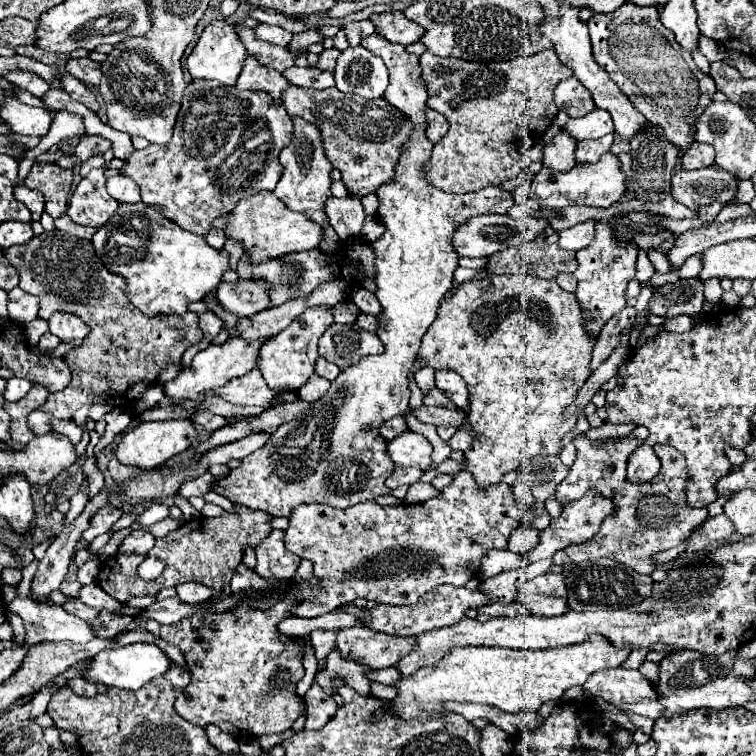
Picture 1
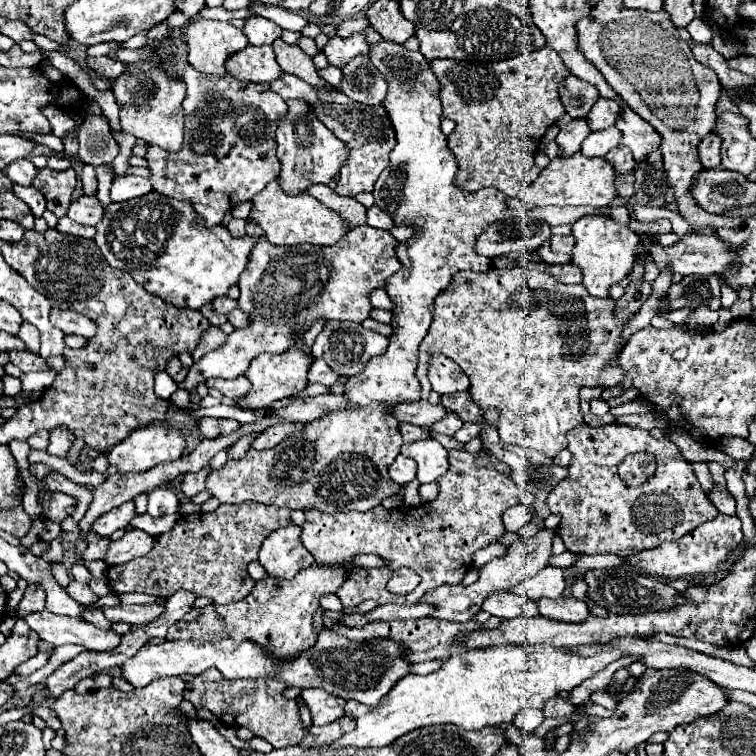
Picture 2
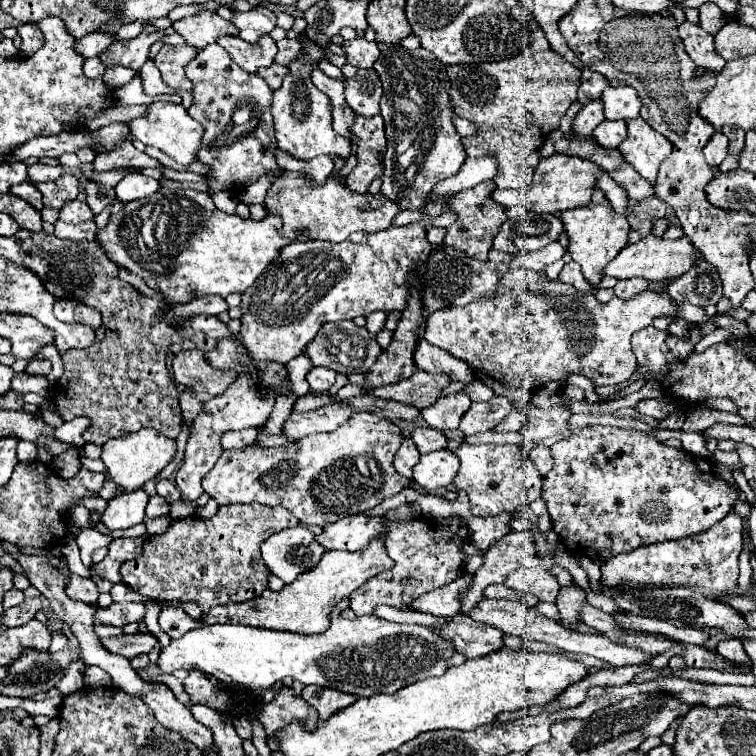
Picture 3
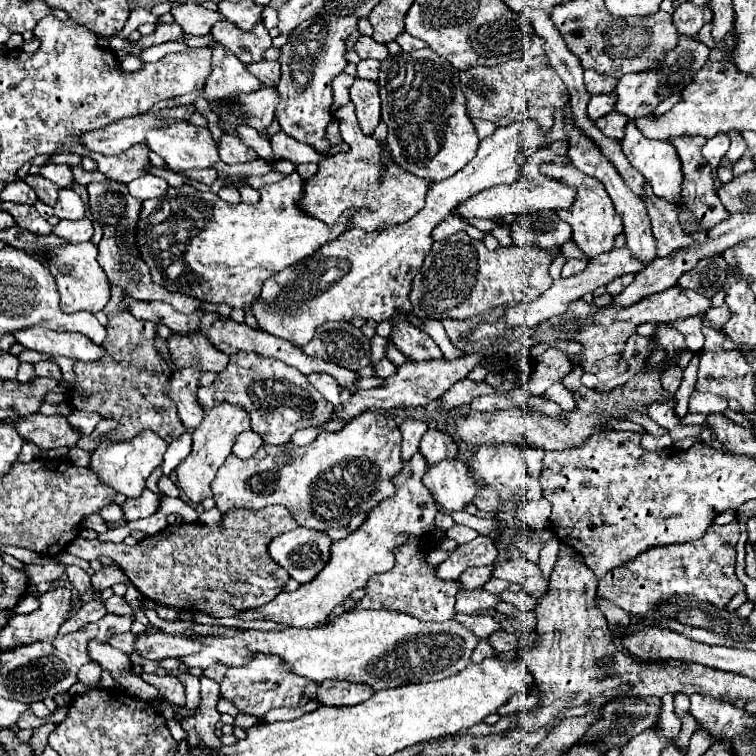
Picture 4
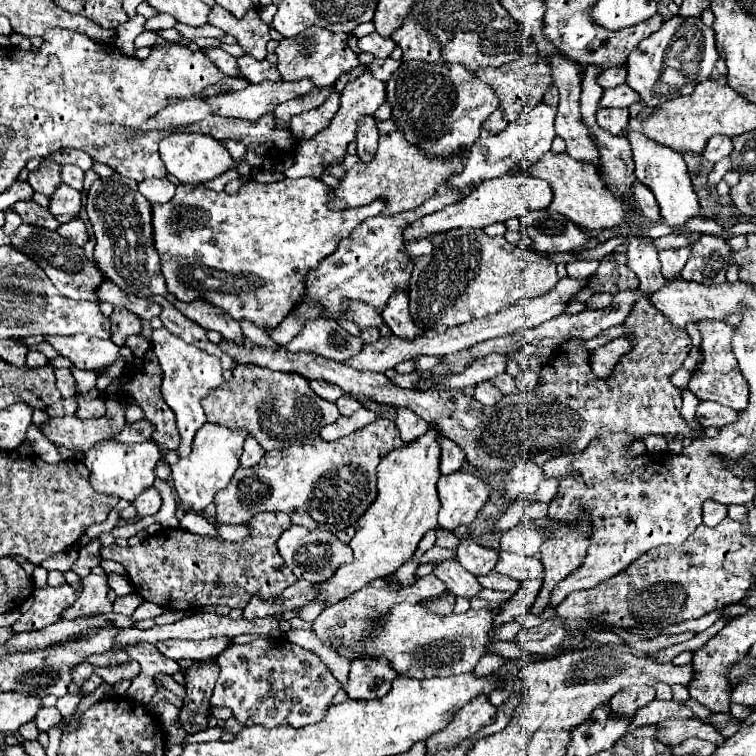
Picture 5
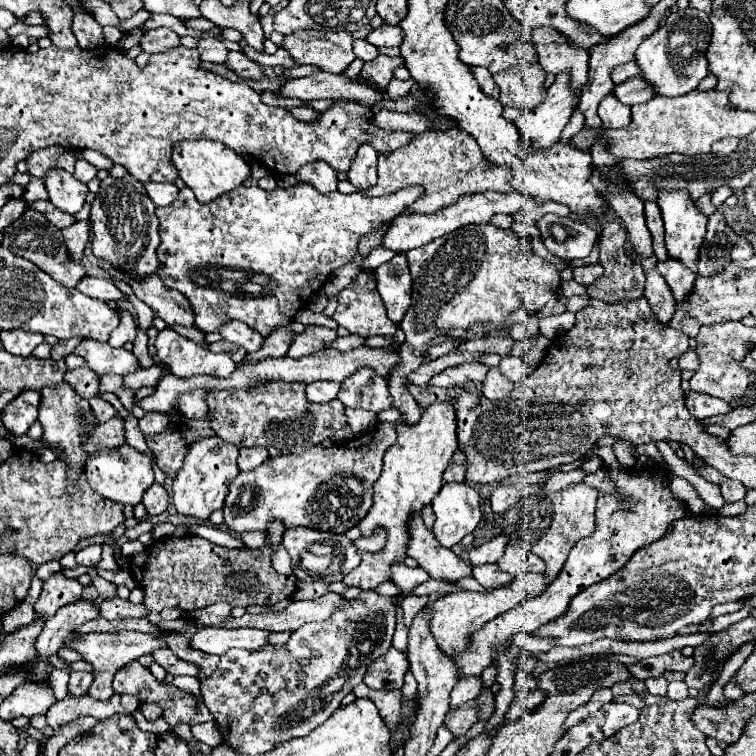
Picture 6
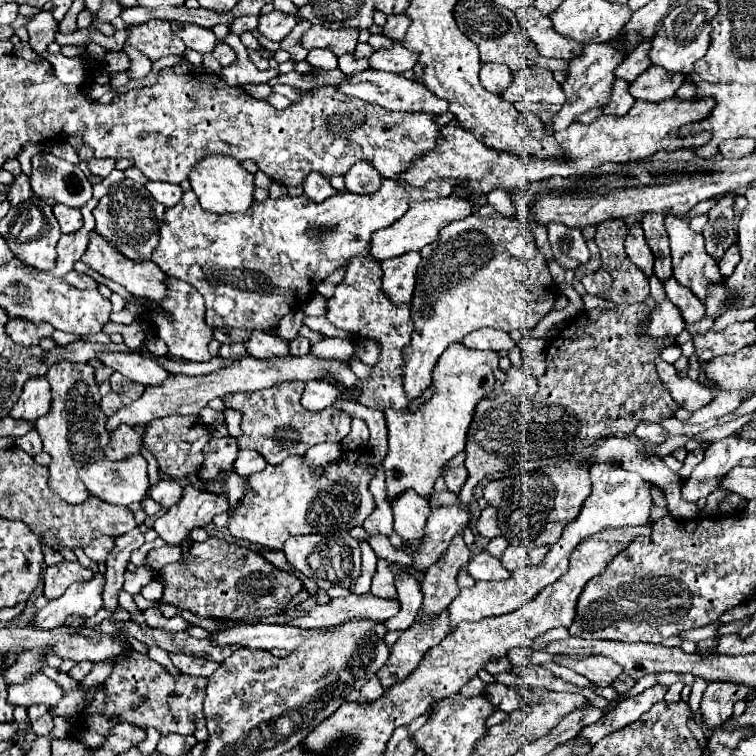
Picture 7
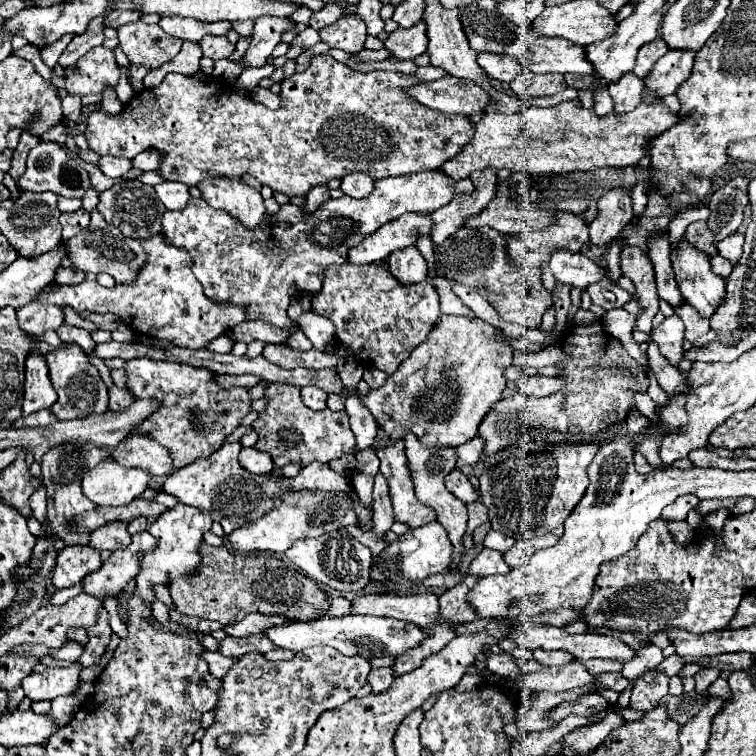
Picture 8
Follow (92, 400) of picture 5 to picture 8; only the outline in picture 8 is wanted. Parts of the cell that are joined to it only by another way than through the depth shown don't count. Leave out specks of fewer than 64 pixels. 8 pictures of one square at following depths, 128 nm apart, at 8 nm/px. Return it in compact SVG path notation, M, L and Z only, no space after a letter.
M112 386L110 388L110 404L108 404L110 410L124 410L132 402L134 402L134 398L128 392L128 388L118 388L118 386Z

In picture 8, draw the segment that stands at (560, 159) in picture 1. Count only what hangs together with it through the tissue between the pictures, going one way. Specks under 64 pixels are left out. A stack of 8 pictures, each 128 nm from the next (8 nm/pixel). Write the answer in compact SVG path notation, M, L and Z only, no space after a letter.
M668 50L650 70L650 74L644 78L644 88L646 92L650 92L656 98L664 98L668 94L676 94L678 86L688 78L690 70L692 70L692 62L694 62L696 54L688 54L688 50Z

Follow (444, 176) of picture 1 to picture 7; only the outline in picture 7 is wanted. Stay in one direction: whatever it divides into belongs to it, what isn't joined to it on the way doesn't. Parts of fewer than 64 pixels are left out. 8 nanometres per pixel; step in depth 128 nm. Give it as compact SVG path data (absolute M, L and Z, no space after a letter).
M536 66L518 70L510 86L502 92L502 98L510 104L520 100L546 102L546 104L564 102L564 94L560 94L560 84L552 78L552 72Z

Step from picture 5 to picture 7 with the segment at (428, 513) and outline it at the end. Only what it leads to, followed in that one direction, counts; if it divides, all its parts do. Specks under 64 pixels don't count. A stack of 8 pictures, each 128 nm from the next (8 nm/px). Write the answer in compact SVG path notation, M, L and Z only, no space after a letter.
M454 342L444 350L436 368L432 370L432 384L436 394L430 398L430 402L412 414L404 410L384 412L388 426L388 454L382 464L386 474L388 502L406 490L414 490L422 498L428 496L446 462L464 450L464 438L468 432L468 422L472 422L472 410L476 408L476 402L486 398L494 388L494 368L498 368L496 352L468 350Z

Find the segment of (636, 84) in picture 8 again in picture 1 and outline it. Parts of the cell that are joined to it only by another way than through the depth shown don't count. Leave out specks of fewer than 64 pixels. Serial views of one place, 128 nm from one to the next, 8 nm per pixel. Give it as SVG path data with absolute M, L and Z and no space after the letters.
M606 134L604 138L598 138L598 140L578 142L576 144L576 152L574 152L576 164L590 164L590 162L594 164L594 162L598 162L600 156L610 150L612 142L614 142L614 136L612 134Z

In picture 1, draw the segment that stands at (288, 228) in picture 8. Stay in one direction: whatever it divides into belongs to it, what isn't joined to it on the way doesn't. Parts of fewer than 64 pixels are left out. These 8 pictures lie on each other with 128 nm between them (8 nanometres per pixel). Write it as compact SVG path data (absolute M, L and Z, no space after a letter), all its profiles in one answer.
M120 204L116 214L112 216L112 222L108 226L102 226L94 238L94 252L100 258L100 262L112 272L124 278L126 288L124 294L128 300L146 316L156 314L184 314L186 306L190 302L202 300L208 292L216 290L218 282L222 280L224 270L228 270L228 252L226 250L214 250L206 244L204 236L188 234L188 230L180 230L174 222L168 222L166 218L160 218L158 208L142 206L138 204Z

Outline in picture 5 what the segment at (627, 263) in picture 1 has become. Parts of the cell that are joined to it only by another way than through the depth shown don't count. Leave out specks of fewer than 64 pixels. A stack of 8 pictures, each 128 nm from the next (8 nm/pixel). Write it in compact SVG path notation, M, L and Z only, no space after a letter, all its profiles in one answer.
M550 150L548 154L544 154L544 158L540 158L540 162L536 162L528 170L528 174L550 182L554 200L548 206L548 210L560 212L576 226L586 230L602 230L602 228L612 228L622 224L624 206L608 192L604 180L598 176L598 170L594 166L586 166L586 162L576 162L574 158L568 158L566 152L556 154Z

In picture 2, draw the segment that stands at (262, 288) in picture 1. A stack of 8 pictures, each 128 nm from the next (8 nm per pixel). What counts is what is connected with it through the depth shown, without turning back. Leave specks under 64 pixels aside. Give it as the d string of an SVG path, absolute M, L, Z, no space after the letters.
M230 296L214 298L212 304L214 304L214 310L220 312L220 314L228 314L228 312L232 312L232 310L238 308L238 300L234 300L234 298L230 298Z

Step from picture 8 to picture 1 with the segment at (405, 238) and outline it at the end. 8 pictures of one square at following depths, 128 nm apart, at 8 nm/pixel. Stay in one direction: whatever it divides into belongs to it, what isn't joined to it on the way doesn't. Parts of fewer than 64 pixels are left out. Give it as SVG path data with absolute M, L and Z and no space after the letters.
M606 152L600 162L588 166L574 166L570 172L556 172L556 170L540 170L536 174L536 202L546 208L564 208L572 204L584 206L602 206L608 208L610 204L618 202L626 192L626 176L620 170L620 160Z

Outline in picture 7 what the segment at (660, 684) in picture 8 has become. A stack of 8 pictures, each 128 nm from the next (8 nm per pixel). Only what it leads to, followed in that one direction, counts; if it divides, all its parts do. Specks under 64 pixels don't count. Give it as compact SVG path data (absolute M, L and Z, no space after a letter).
M652 686L648 688L646 692L638 694L636 698L630 698L630 700L624 700L624 702L618 702L616 708L612 708L608 714L604 714L598 722L594 722L592 726L586 726L584 730L580 730L580 738L584 738L588 744L596 744L598 740L602 740L604 736L636 722L644 712L650 710L652 704L664 700L664 694L666 694L666 686Z

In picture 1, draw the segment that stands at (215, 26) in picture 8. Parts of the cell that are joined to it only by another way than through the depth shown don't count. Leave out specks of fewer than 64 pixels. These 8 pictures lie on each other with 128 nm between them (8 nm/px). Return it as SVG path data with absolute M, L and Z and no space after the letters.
M192 80L184 90L182 108L176 118L170 144L149 144L144 150L132 152L126 158L126 164L120 168L120 174L132 178L140 186L142 202L146 206L156 206L164 218L176 222L180 228L206 236L212 228L212 220L232 212L240 200L250 198L262 190L276 188L282 176L282 164L278 156L290 144L292 132L294 126L282 102L280 106L264 106L264 94L240 92L232 86Z

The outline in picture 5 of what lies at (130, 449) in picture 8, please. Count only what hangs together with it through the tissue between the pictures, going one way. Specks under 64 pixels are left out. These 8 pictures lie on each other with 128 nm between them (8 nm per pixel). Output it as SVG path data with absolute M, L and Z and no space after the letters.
M118 398L106 400L106 414L96 420L80 420L76 416L50 418L40 426L42 434L54 444L76 452L86 452L96 442L118 434L124 428L124 404Z

